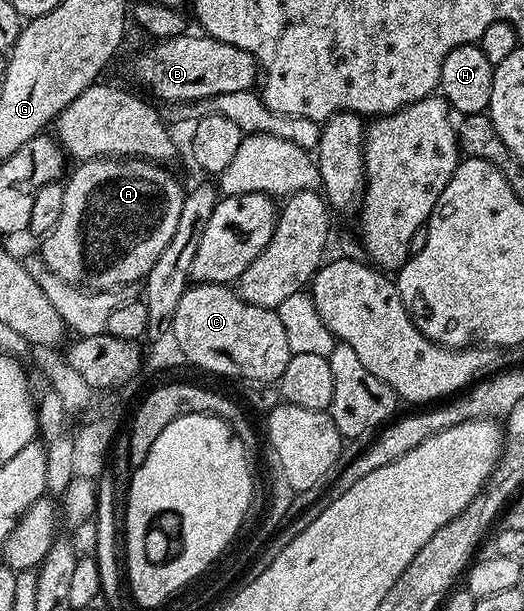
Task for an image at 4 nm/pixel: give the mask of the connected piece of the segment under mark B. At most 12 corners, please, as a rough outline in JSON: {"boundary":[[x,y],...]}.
{"boundary":[[202,32],[160,38],[135,78],[163,102],[255,90],[252,54]]}

